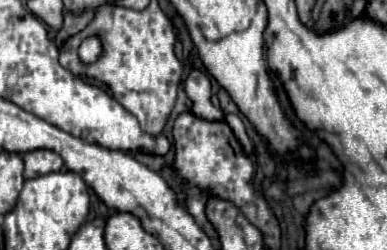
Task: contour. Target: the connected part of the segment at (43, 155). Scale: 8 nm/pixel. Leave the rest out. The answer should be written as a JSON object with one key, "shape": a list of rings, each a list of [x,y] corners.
{"shape":[[[36,149],[24,155],[24,179],[62,169],[62,157],[50,149]]]}

